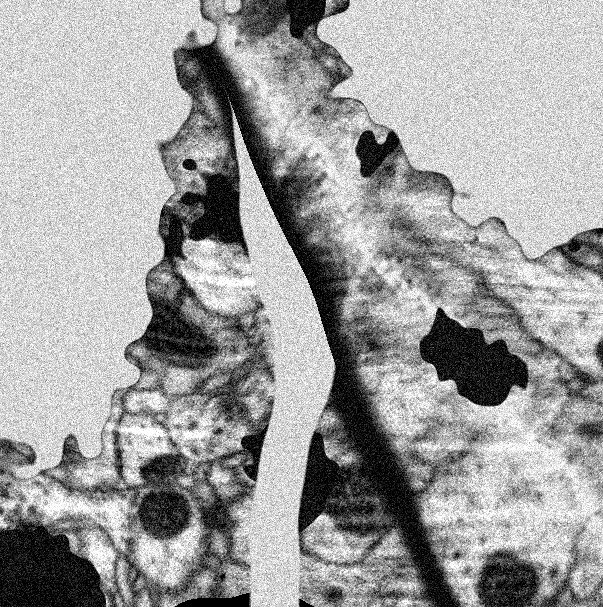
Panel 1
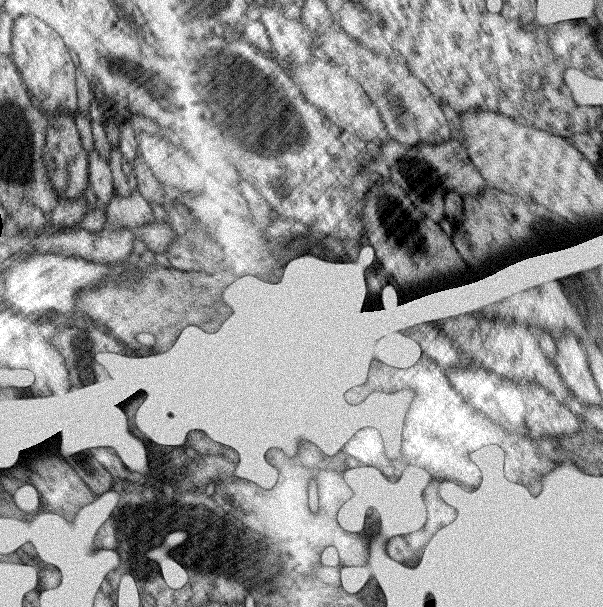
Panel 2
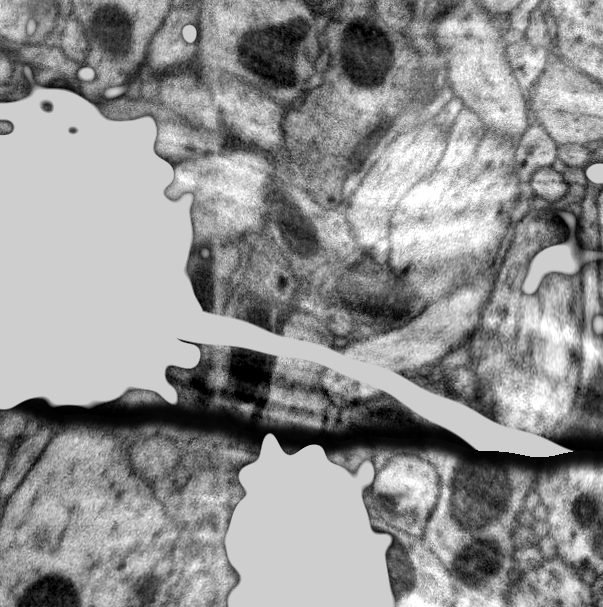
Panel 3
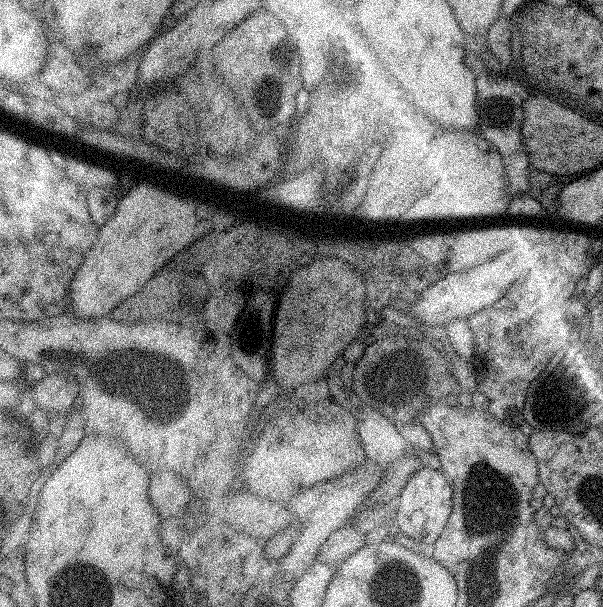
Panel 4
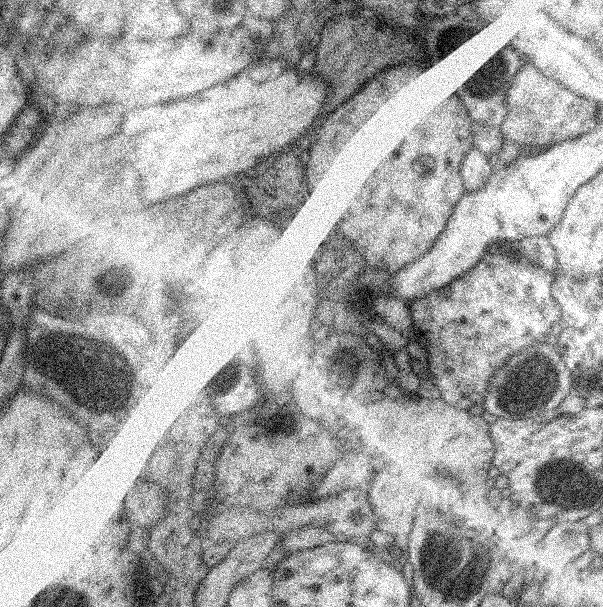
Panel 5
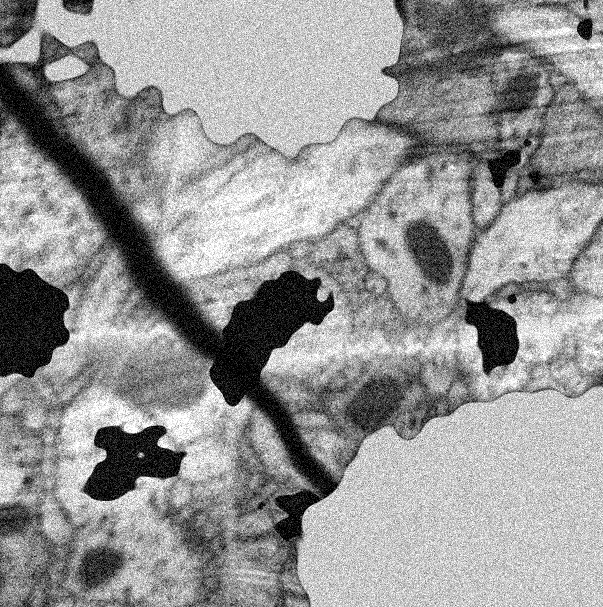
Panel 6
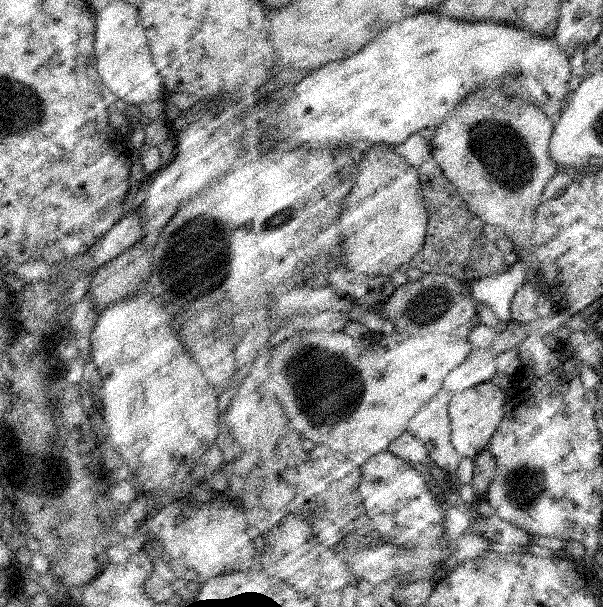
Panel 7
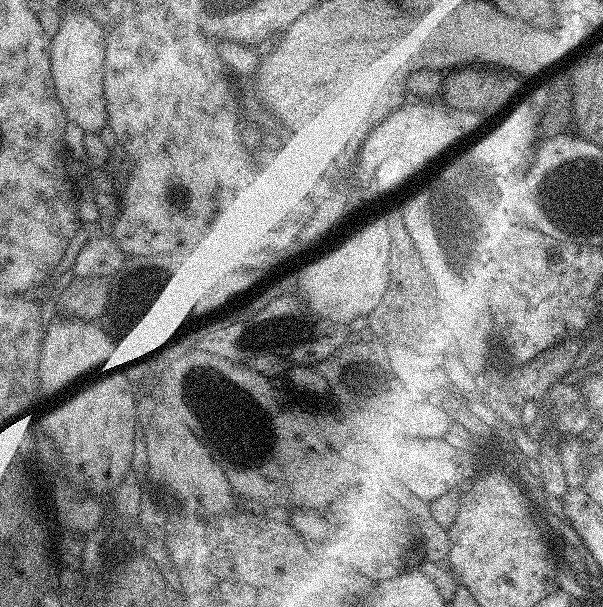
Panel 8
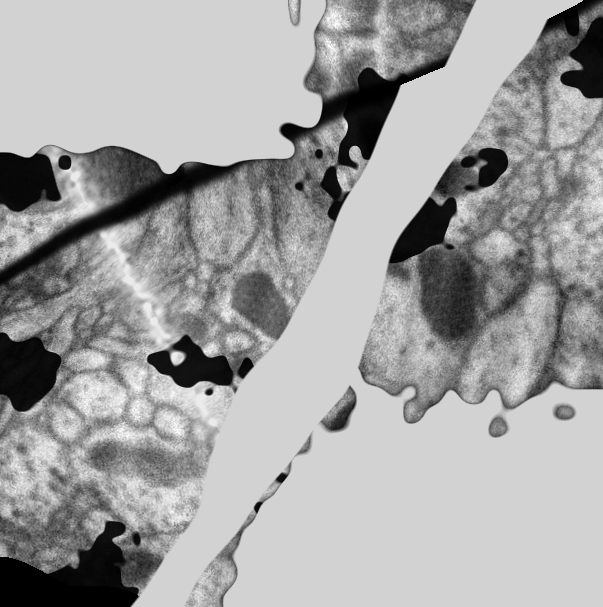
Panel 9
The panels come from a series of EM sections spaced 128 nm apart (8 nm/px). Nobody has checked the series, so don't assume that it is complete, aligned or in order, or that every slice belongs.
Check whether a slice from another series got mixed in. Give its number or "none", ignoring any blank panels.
2

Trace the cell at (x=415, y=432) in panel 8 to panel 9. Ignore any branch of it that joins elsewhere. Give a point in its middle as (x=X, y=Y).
(x=82, y=359)

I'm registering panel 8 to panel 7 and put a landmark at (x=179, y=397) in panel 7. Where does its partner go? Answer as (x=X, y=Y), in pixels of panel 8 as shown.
(x=97, y=417)

